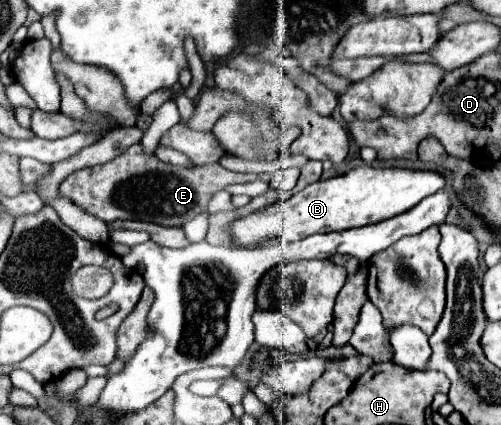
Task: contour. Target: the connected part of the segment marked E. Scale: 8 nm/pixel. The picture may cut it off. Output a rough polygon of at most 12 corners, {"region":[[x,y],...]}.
{"region":[[144,156],[70,174],[60,196],[104,222],[184,226],[258,174]]}

